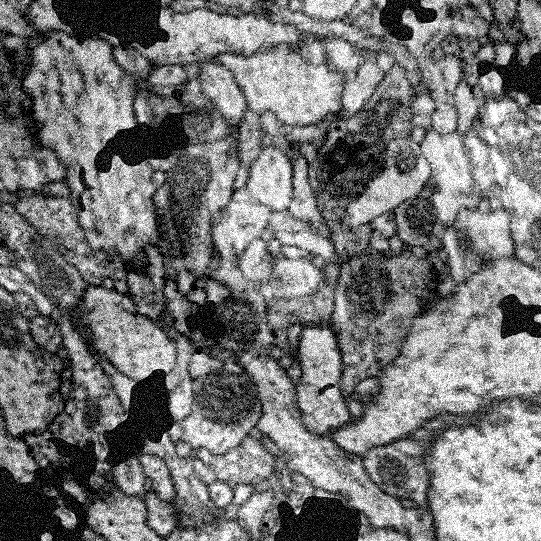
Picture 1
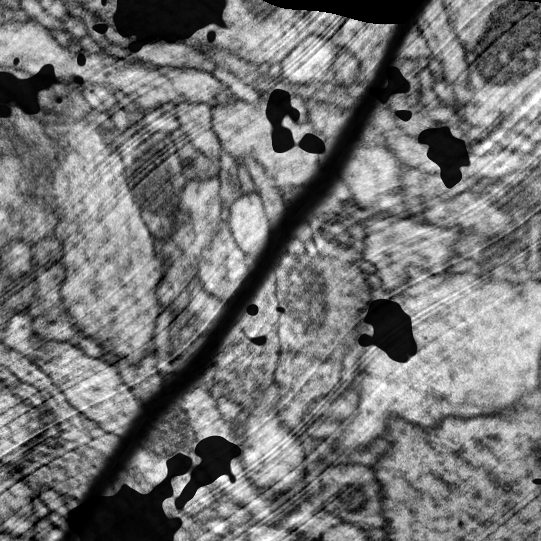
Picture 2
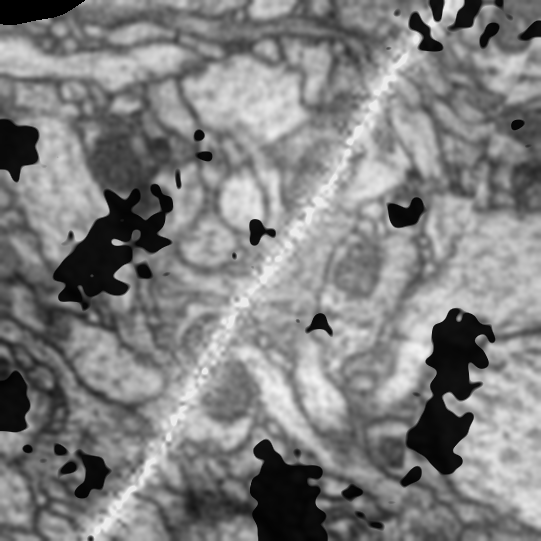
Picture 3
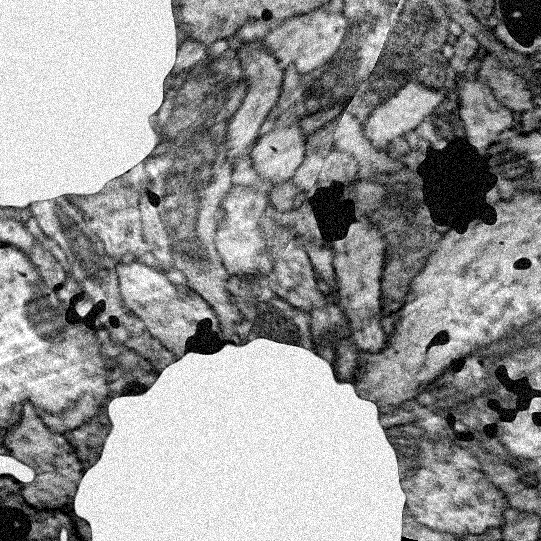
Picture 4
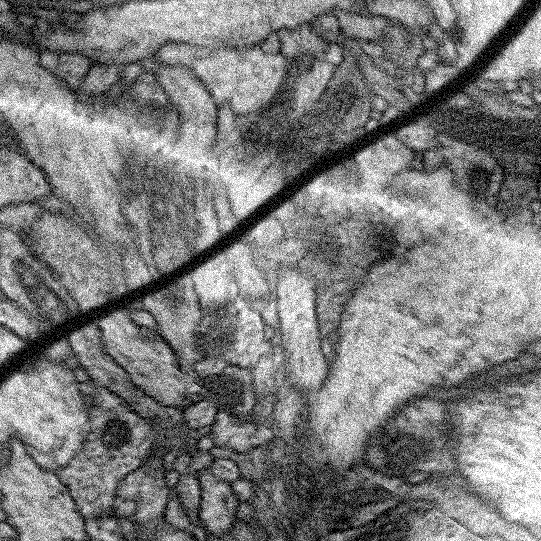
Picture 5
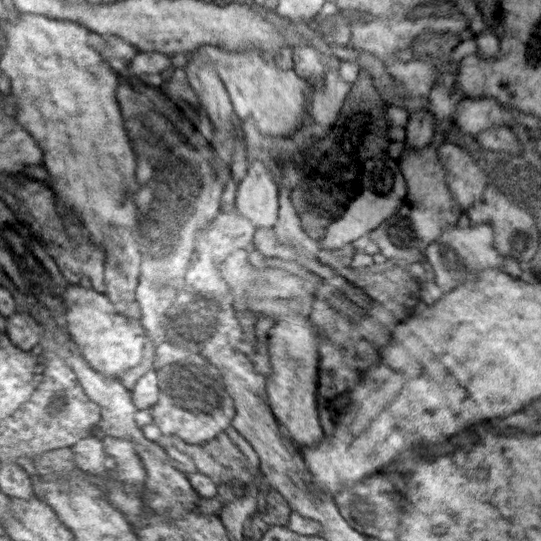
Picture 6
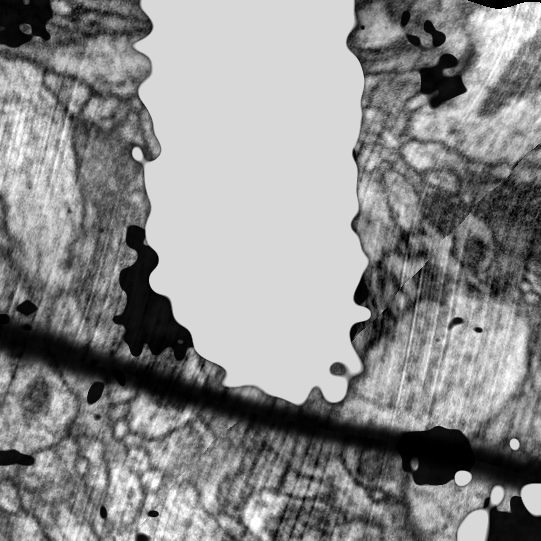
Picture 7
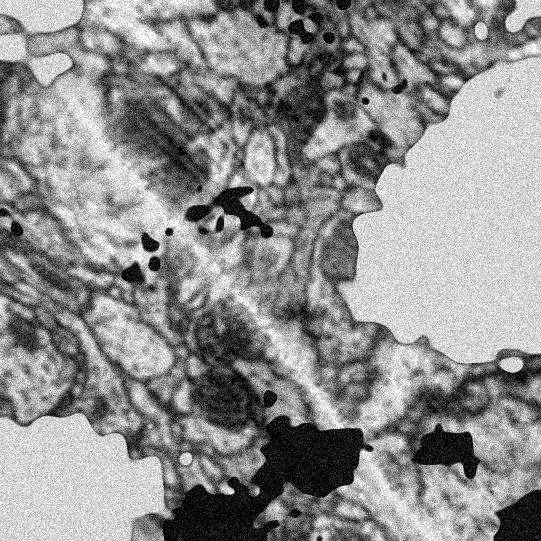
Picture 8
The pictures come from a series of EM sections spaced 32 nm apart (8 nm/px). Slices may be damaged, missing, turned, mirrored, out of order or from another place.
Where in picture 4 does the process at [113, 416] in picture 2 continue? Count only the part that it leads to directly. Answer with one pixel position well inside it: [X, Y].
[181, 318]

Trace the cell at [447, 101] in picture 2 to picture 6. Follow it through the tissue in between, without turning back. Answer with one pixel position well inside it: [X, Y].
[488, 43]

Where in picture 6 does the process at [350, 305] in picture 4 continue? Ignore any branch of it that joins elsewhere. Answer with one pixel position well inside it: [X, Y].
[291, 396]

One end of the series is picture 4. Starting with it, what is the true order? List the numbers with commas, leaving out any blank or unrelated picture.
4, 5, 7, 6, 1, 8, 3, 2

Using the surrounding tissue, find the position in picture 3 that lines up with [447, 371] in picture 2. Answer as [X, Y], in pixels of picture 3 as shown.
[492, 297]

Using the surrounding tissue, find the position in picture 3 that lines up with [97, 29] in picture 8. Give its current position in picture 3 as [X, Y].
[74, 81]

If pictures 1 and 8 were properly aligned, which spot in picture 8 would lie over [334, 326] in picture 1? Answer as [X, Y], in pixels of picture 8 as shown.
[307, 306]

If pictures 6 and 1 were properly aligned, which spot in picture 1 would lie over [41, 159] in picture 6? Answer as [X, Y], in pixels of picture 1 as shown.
[66, 177]

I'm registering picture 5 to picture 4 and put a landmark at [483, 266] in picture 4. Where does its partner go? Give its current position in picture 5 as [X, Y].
[418, 307]

